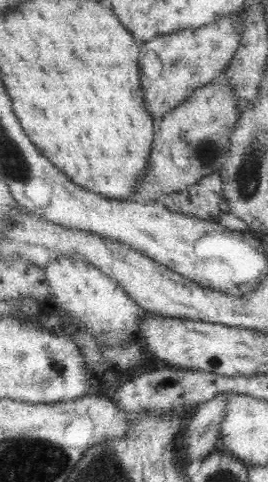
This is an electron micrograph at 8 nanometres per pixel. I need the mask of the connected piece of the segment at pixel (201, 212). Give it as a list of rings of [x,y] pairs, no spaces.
[[[214,173],[199,181],[184,191],[170,193],[167,195],[164,206],[174,213],[191,215],[205,220],[216,220],[216,217],[223,213],[220,210],[220,202],[223,200],[223,175]]]

